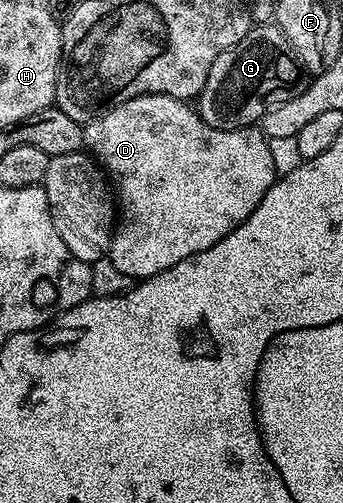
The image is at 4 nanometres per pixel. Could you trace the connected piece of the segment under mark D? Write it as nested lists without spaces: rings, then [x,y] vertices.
[[[139,95],[102,113],[98,118],[91,119],[89,123],[83,124],[84,147],[95,156],[99,166],[110,176],[111,186],[118,192],[118,222],[112,233],[112,248],[108,251],[107,258],[112,260],[120,272],[126,273],[134,281],[154,277],[158,273],[178,265],[178,261],[186,261],[186,257],[194,257],[198,253],[210,249],[210,245],[222,241],[222,237],[226,237],[234,228],[242,225],[242,221],[246,221],[246,217],[250,217],[250,213],[254,213],[254,209],[262,201],[262,197],[266,197],[266,193],[278,178],[274,169],[274,161],[270,161],[268,139],[263,131],[255,126],[229,131],[214,129],[210,125],[206,125],[206,121],[202,121],[193,108],[191,111],[188,107],[191,106],[185,100],[172,99],[168,95]]]

